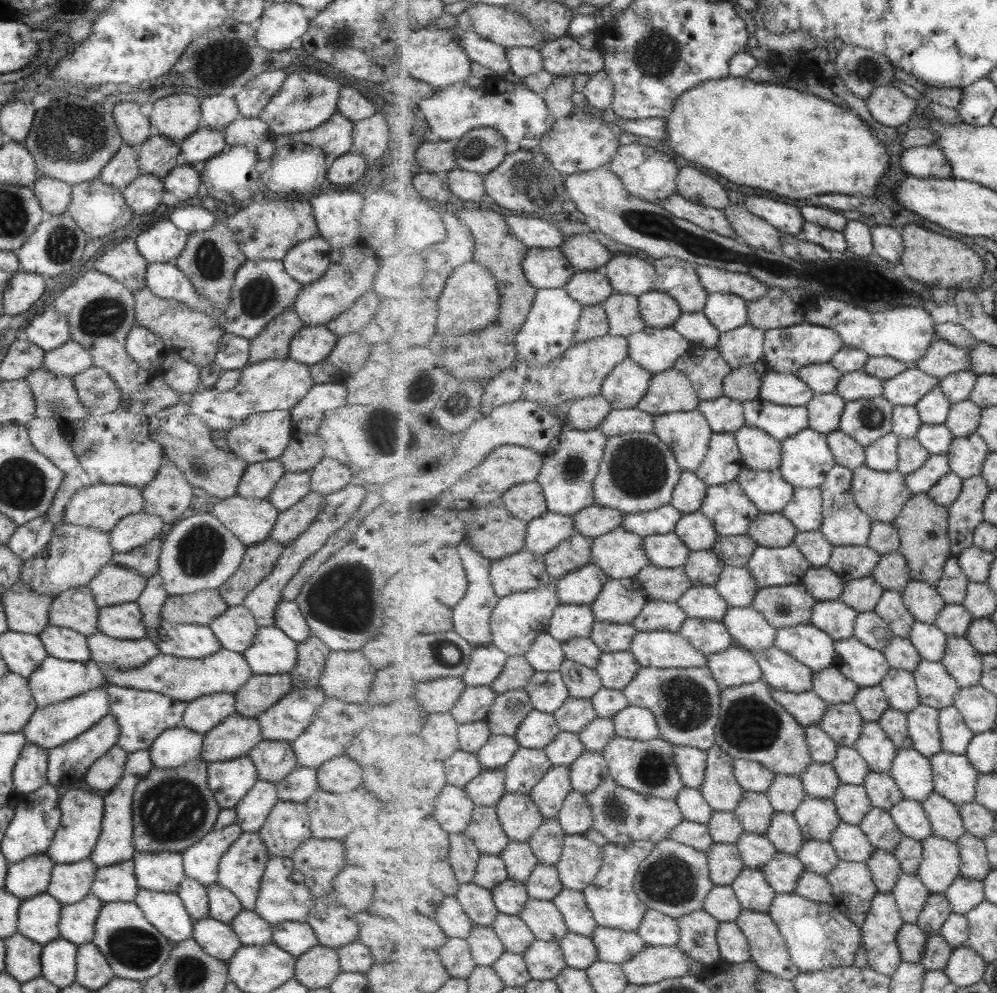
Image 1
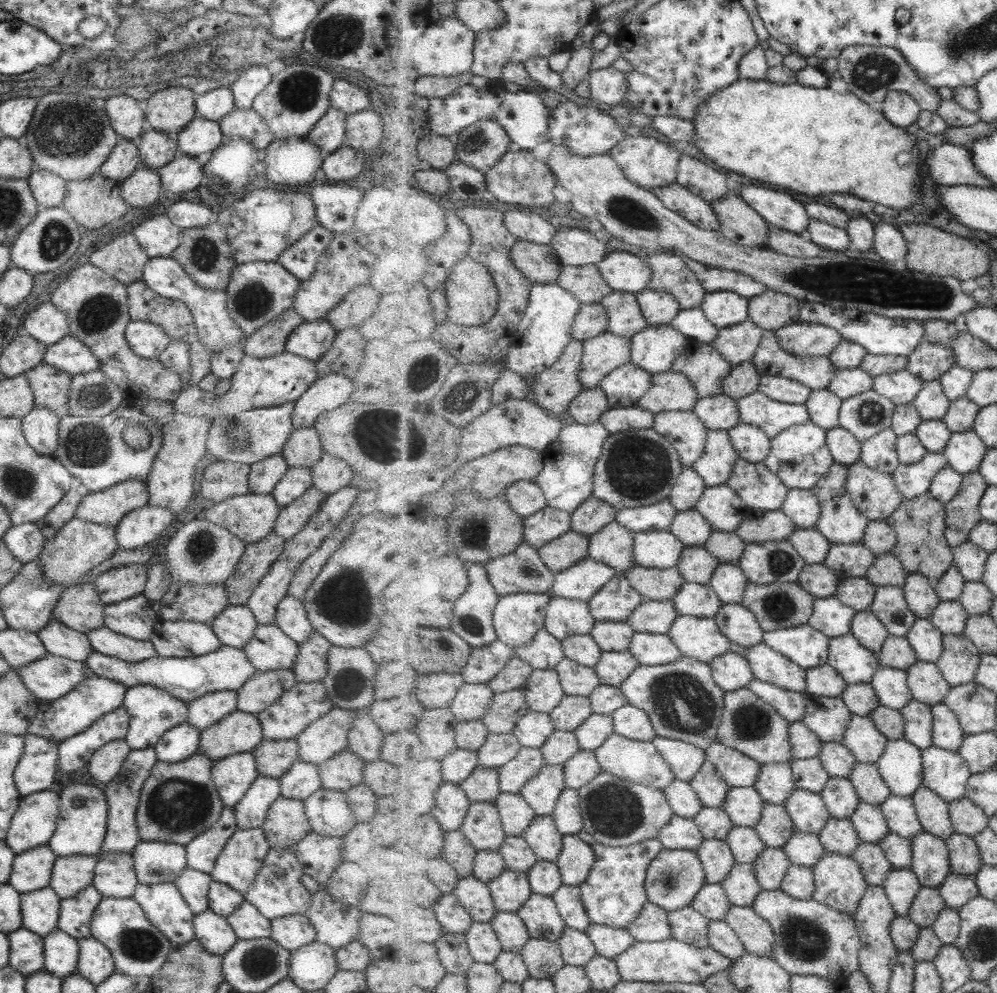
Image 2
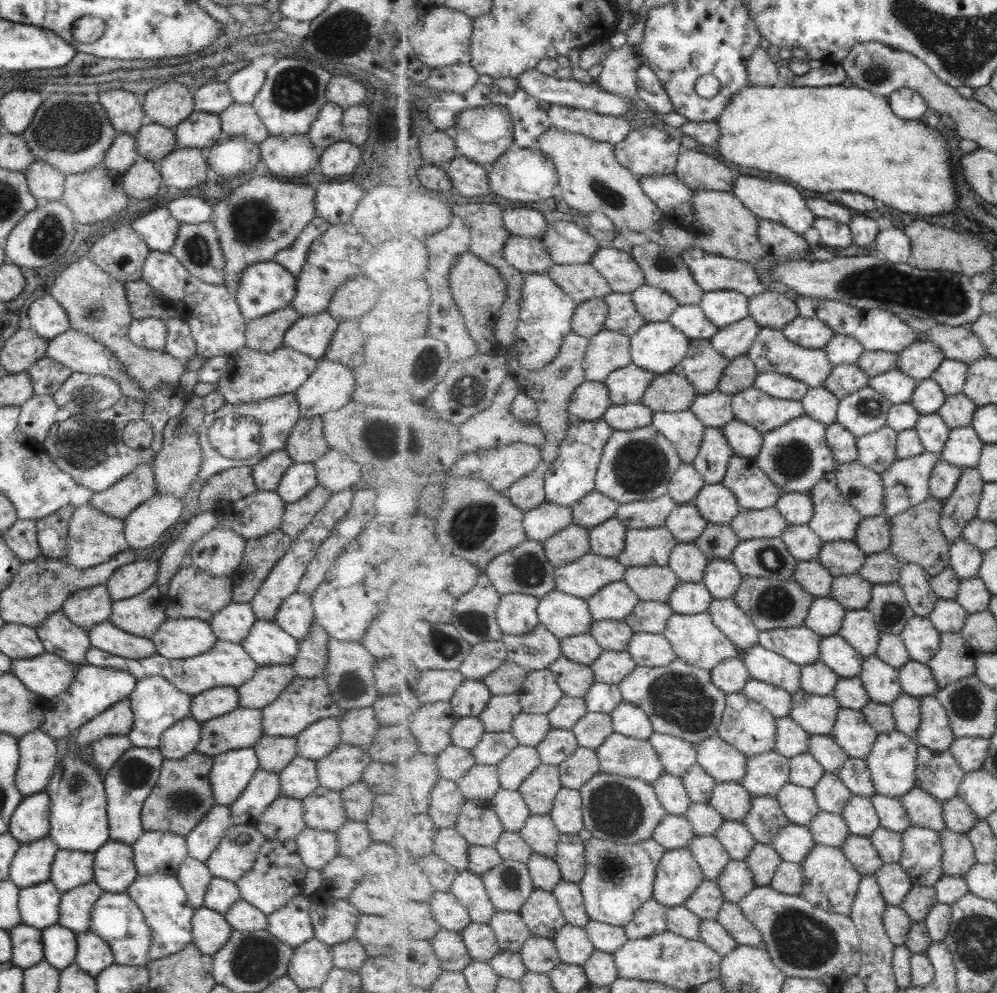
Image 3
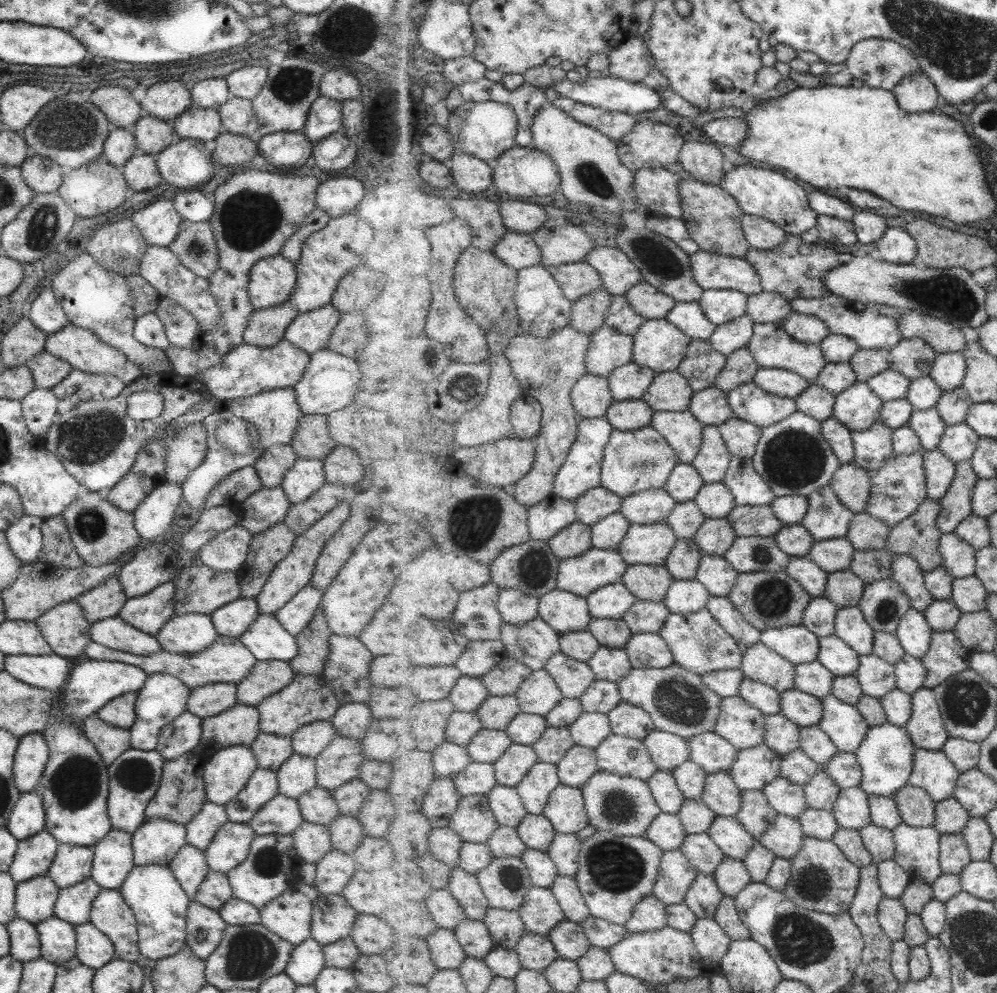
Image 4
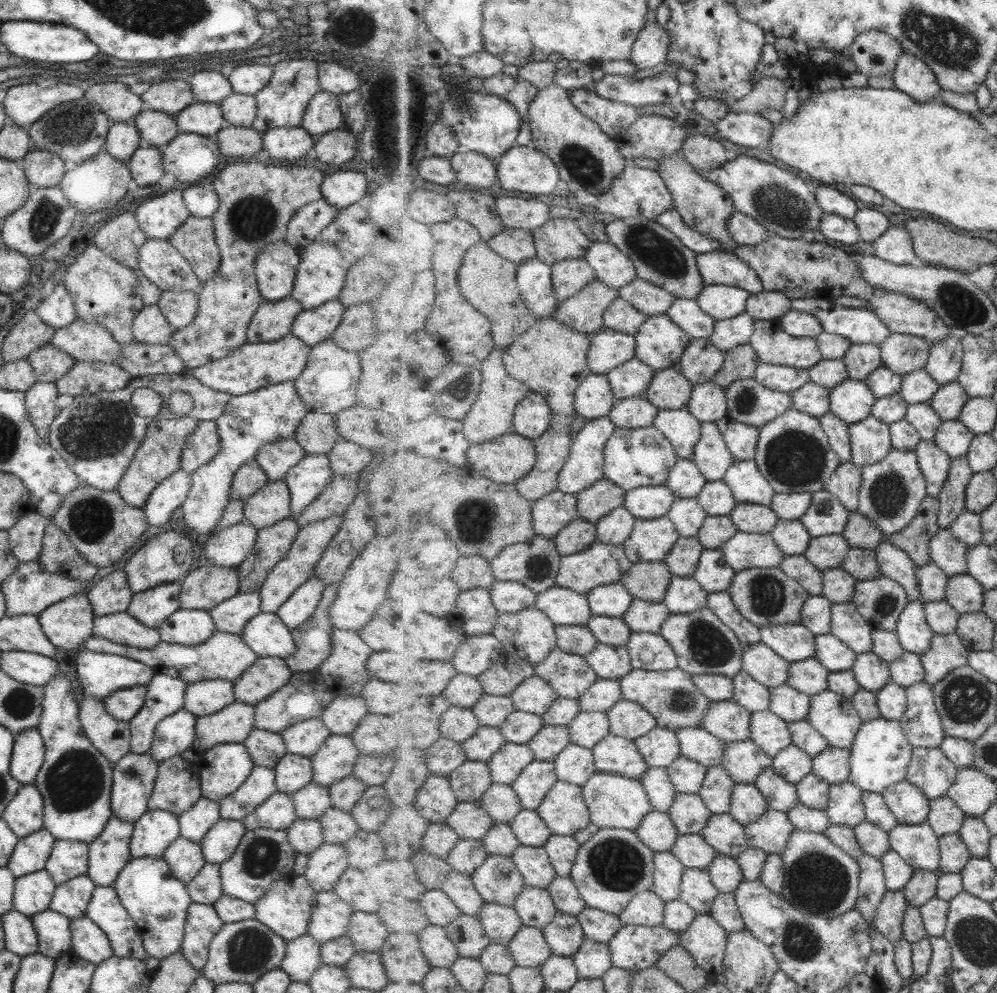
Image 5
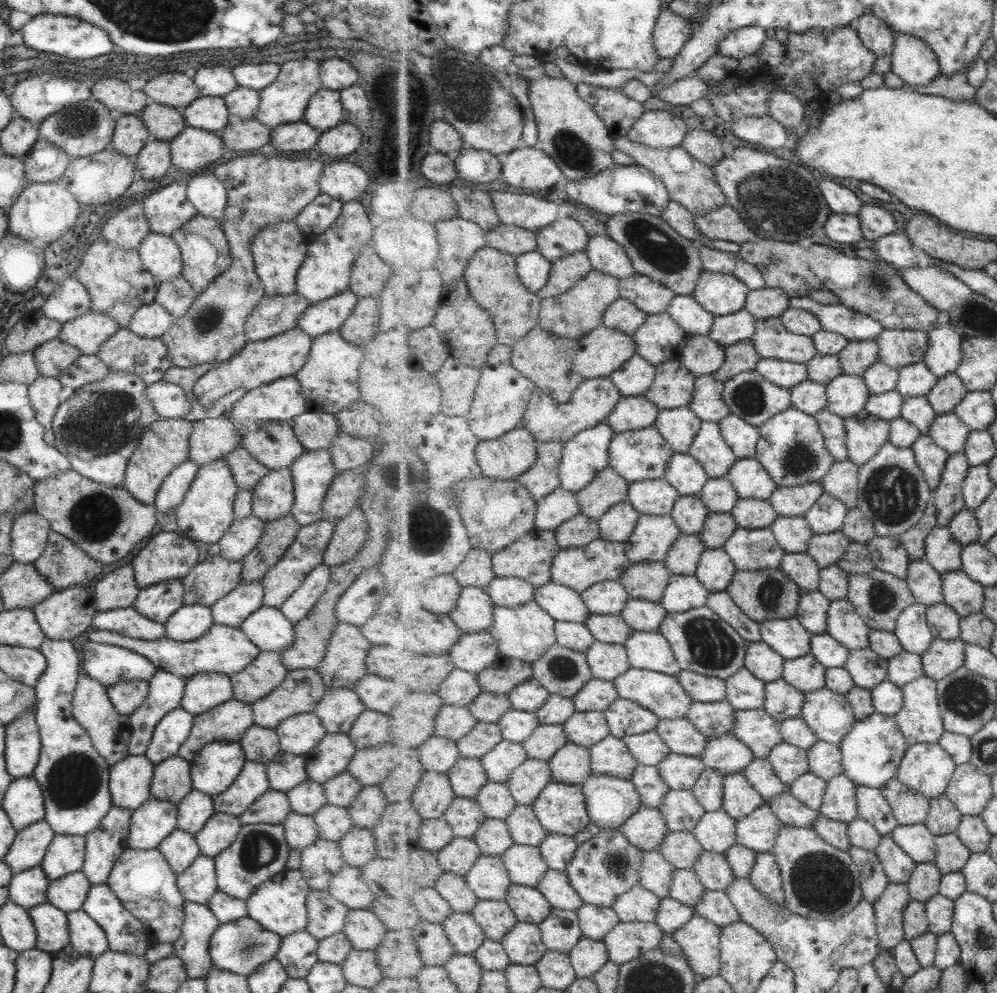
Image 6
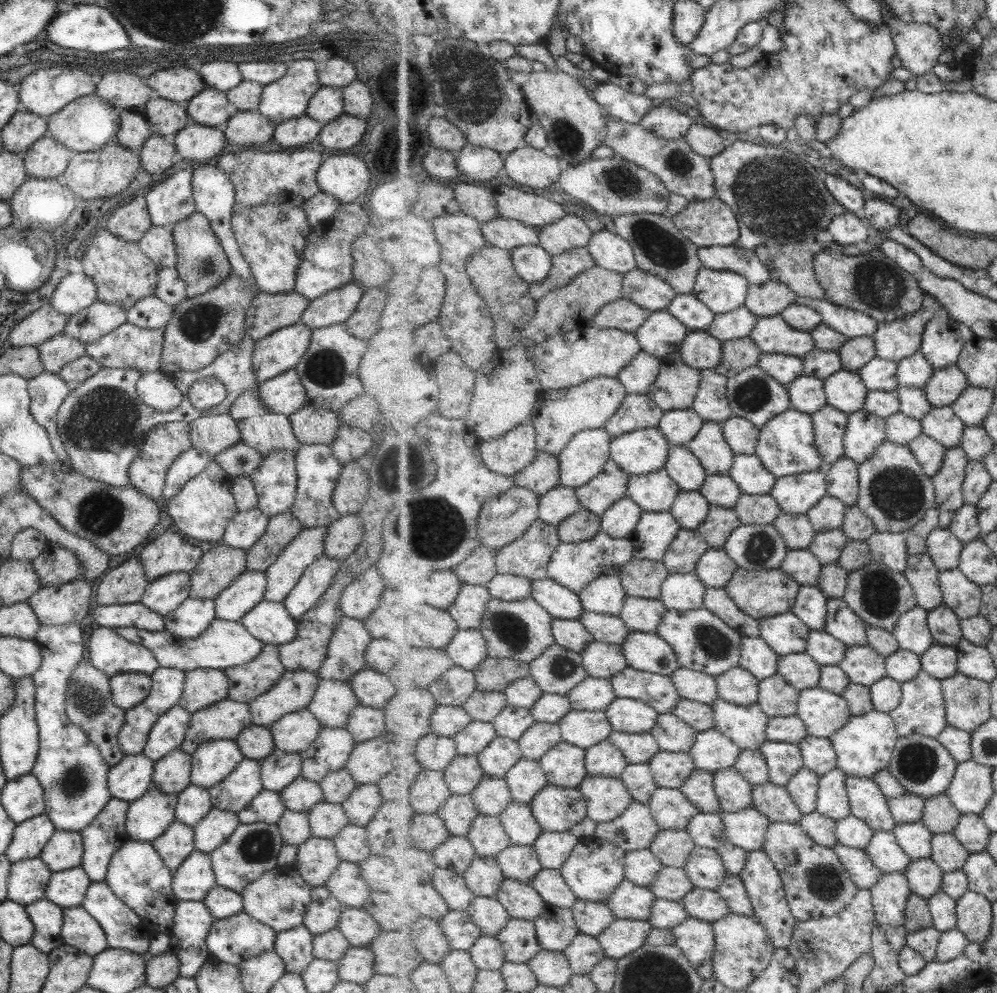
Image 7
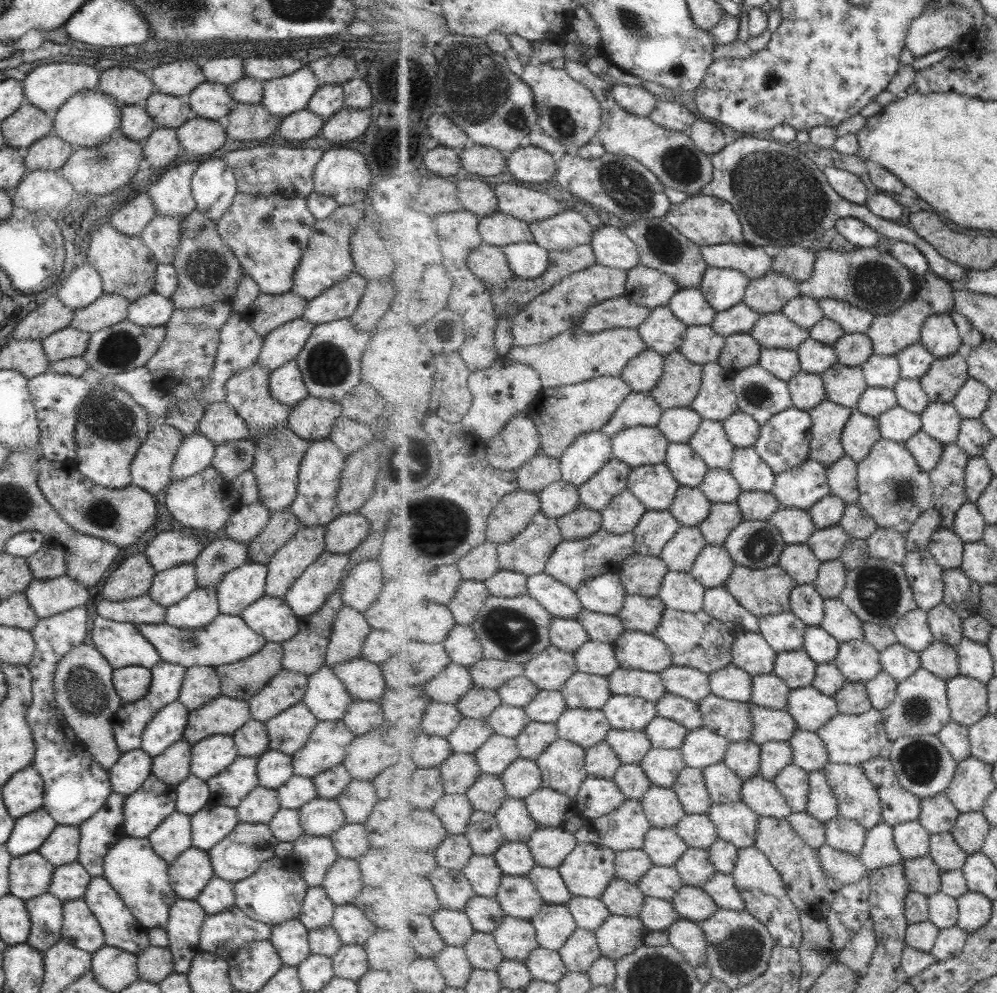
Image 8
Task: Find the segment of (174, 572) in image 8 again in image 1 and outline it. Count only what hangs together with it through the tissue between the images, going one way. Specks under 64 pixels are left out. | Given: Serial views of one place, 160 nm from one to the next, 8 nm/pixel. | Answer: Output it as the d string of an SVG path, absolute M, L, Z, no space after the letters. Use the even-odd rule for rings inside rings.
M136 602L99 608L96 627L99 633L117 640L137 640L148 636Z

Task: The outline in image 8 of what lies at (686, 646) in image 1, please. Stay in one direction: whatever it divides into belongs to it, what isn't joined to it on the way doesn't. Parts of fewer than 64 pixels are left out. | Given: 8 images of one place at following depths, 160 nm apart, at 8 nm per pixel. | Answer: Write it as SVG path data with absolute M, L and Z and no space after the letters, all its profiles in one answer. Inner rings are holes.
M626 630L612 644L621 667L661 673L674 665L668 644L652 633Z

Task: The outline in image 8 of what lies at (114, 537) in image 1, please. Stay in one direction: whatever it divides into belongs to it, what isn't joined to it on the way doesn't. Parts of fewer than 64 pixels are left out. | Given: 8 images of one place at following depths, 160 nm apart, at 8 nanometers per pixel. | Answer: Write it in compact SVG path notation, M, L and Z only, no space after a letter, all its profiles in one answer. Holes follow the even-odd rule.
M197 432L185 436L171 464L170 483L191 477L210 467L214 450L215 447L211 442Z

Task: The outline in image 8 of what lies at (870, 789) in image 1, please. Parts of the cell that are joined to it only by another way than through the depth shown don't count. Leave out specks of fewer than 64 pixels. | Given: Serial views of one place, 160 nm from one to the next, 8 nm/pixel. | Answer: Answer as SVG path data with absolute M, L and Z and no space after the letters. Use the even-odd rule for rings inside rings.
M798 728L788 740L794 754L794 763L808 773L821 771L830 761L825 741L816 733Z

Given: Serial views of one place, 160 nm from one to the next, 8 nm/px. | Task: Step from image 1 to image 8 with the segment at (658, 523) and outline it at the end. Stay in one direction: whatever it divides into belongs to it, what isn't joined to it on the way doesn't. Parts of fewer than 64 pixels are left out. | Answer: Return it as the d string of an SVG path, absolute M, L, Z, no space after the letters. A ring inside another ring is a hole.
M665 463L635 467L628 482L628 490L649 510L657 511L670 511L680 486Z

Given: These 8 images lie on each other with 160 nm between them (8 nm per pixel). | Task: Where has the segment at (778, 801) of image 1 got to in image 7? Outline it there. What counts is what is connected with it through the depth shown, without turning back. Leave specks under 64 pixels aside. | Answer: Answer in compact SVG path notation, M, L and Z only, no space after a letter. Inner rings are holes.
M715 728L699 732L689 754L696 761L696 768L715 773L719 769L734 767L741 751L740 746Z

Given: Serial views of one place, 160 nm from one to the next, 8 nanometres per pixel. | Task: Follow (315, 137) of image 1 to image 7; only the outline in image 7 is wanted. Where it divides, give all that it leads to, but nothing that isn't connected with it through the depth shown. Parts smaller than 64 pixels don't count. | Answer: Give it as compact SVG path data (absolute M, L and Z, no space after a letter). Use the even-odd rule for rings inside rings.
M320 87L309 100L304 114L325 126L342 112L342 93L340 88Z

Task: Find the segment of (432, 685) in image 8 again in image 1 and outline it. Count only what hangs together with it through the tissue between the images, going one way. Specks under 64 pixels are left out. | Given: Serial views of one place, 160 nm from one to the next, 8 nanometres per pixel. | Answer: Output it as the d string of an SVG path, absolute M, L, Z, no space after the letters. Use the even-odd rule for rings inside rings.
M467 686L450 713L459 724L486 721L498 695L490 686Z

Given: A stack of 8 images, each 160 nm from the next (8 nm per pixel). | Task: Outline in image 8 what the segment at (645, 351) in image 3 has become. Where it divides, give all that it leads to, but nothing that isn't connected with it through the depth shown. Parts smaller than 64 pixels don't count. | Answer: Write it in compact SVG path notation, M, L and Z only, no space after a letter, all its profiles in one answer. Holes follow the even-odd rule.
M668 306L652 309L648 320L636 328L647 348L662 355L679 351L684 343L688 324L685 324Z

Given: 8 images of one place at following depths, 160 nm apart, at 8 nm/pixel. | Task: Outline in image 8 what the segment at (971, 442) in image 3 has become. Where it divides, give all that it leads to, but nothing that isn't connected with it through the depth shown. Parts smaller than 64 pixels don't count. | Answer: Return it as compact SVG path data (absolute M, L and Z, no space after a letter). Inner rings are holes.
M931 402L920 415L922 431L944 446L957 442L964 417L952 402Z

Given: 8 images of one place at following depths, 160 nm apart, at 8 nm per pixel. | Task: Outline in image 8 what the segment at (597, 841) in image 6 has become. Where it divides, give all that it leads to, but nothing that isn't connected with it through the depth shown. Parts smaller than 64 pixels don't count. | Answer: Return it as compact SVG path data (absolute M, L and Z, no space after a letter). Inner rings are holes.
M578 843L559 868L572 894L600 899L617 877L616 853L608 846Z

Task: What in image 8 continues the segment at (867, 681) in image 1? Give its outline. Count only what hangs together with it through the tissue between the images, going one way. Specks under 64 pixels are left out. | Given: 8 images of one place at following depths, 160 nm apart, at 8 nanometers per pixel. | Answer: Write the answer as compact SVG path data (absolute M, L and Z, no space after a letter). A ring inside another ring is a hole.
M808 626L804 649L818 664L833 663L840 654L841 642L823 627Z

